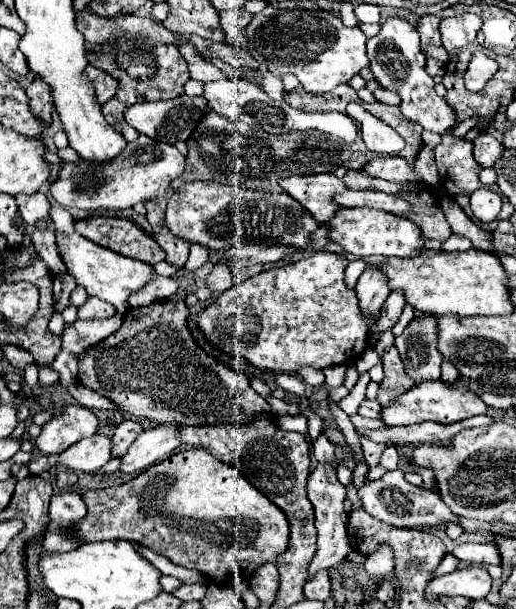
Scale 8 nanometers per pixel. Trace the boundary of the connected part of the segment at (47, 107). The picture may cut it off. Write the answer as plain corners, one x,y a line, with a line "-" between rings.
35,79
25,93
29,97
31,113
45,123
45,117
51,117
53,113
53,95
49,95
49,87
45,87
41,79

